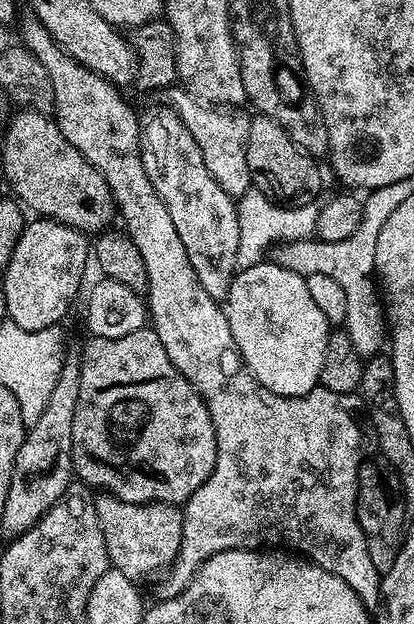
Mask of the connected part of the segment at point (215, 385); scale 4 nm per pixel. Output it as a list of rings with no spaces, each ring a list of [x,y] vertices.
[[[32,16],[23,18],[19,22],[19,25],[21,24],[21,38],[19,38],[19,42],[20,45],[30,50],[35,56],[35,60],[39,60],[39,64],[43,64],[43,68],[47,68],[47,76],[51,76],[51,88],[55,92],[52,117],[56,121],[59,132],[63,132],[63,136],[67,136],[67,140],[72,146],[101,173],[103,180],[107,180],[107,188],[113,197],[116,213],[119,215],[119,218],[125,221],[123,229],[129,235],[129,239],[135,244],[135,248],[139,248],[139,256],[143,256],[143,268],[147,268],[147,284],[145,285],[145,290],[147,291],[147,318],[151,323],[151,328],[159,336],[163,348],[167,348],[167,356],[171,356],[171,364],[175,364],[177,371],[200,392],[201,397],[204,398],[207,404],[207,408],[211,412],[211,420],[215,424],[215,436],[217,437],[215,468],[211,472],[211,476],[207,476],[207,480],[183,504],[183,540],[181,541],[181,550],[177,553],[177,561],[173,563],[171,569],[168,571],[167,577],[169,577],[169,583],[165,586],[164,597],[174,598],[175,595],[184,592],[189,586],[189,581],[193,579],[194,574],[199,572],[201,565],[219,552],[284,548],[286,551],[296,552],[298,555],[304,556],[308,561],[314,562],[316,566],[321,566],[327,572],[339,576],[339,580],[343,580],[361,597],[365,606],[370,608],[380,606],[381,580],[383,575],[375,568],[375,564],[371,564],[371,556],[367,552],[367,540],[363,536],[363,528],[357,519],[357,473],[361,471],[363,459],[366,457],[366,455],[364,456],[365,450],[361,447],[361,426],[357,423],[357,413],[360,410],[362,413],[363,410],[362,399],[356,393],[340,394],[339,392],[331,392],[324,388],[312,390],[303,396],[279,396],[257,383],[257,378],[249,371],[248,364],[237,350],[235,336],[231,336],[231,324],[227,324],[224,305],[218,299],[210,296],[207,288],[203,288],[203,284],[199,284],[199,276],[195,276],[195,268],[191,268],[191,260],[187,260],[187,252],[183,249],[183,240],[179,240],[179,231],[175,228],[175,223],[171,221],[171,215],[167,213],[167,204],[163,204],[163,200],[159,200],[159,196],[155,192],[155,188],[143,168],[143,160],[141,159],[141,119],[138,111],[135,112],[129,107],[128,100],[121,95],[124,93],[118,87],[114,86],[112,82],[108,82],[103,76],[91,72],[91,68],[87,68],[75,61],[54,40],[51,32],[47,32],[47,28],[43,28],[43,24],[39,19]]]

